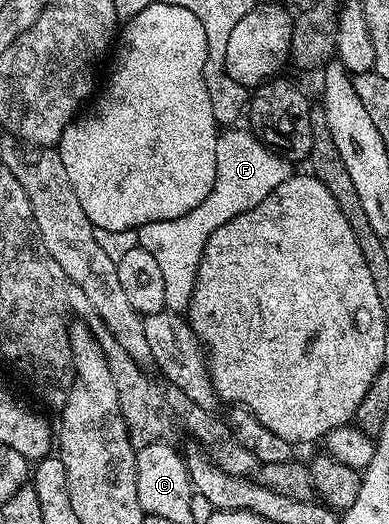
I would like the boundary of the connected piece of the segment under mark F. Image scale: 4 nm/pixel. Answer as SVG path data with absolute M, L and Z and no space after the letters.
M225 128L218 133L215 144L215 184L209 195L194 210L175 220L143 224L135 231L136 245L151 252L151 256L155 256L155 261L159 263L163 275L165 304L174 312L188 311L197 279L197 265L211 232L215 232L215 228L223 228L227 220L267 200L267 196L271 196L271 192L279 188L279 184L291 177L288 157L266 146L248 129L241 129Z

